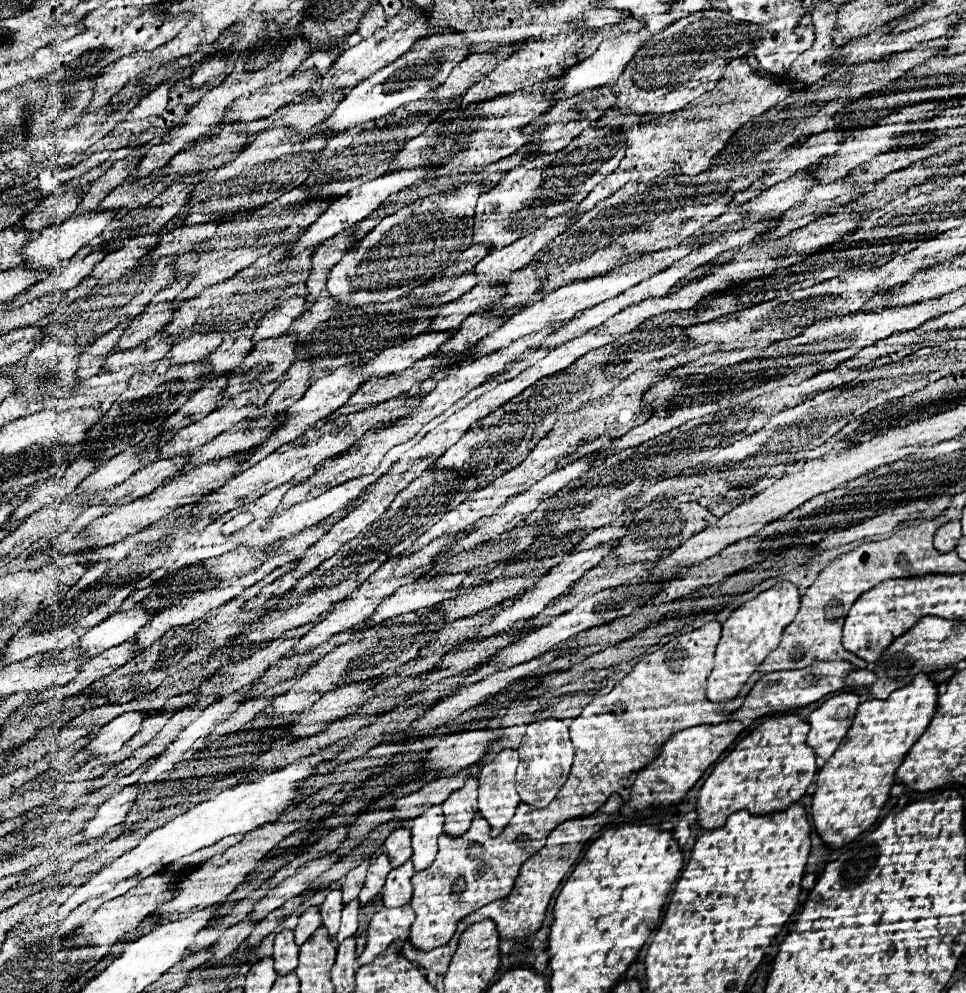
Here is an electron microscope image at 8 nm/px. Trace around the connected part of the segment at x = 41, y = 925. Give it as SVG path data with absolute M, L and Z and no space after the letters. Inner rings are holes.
M339 740L327 748L323 748L321 752L301 758L289 766L285 766L283 770L277 770L257 782L241 782L235 788L223 790L219 794L215 794L213 798L199 802L197 806L193 806L191 810L187 810L185 814L169 820L165 826L155 828L153 832L149 832L139 846L135 846L133 850L125 852L123 856L115 858L111 864L103 866L97 874L91 876L89 882L85 882L83 886L75 888L75 894L71 894L65 904L59 906L59 910L55 912L55 916L51 916L51 910L39 910L33 916L27 916L25 920L21 920L21 942L23 944L33 944L39 942L45 936L57 934L57 936L67 936L69 932L73 932L75 928L79 928L85 920L89 920L93 914L93 908L99 908L103 902L113 900L121 894L125 894L129 890L129 886L139 884L143 878L159 872L161 868L165 868L167 864L171 864L165 858L183 858L195 850L201 850L205 846L211 846L215 842L219 842L225 836L231 834L245 834L261 824L267 822L275 822L277 816L289 808L293 808L293 800L299 796L295 790L301 786L303 778L313 774L313 768L321 762L321 760L329 760L333 758L333 754L337 754L349 740Z

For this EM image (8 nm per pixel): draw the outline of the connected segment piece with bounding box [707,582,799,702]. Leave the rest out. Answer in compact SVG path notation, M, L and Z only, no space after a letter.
M777 582L769 590L759 592L755 598L747 600L741 608L733 610L723 622L721 640L715 650L715 666L707 678L707 698L711 702L731 700L739 694L741 686L755 672L755 668L773 652L781 642L781 632L793 622L799 610L799 590L791 582Z

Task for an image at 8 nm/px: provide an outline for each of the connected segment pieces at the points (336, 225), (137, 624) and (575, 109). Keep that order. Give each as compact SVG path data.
M421 166L409 168L409 170L397 170L397 172L393 172L393 174L385 174L385 176L379 176L377 180L365 182L365 184L361 184L359 188L353 188L353 190L351 190L349 194L345 194L345 196L335 198L335 200L329 204L329 208L317 218L317 222L313 222L309 228L305 228L305 230L299 234L299 238L291 244L289 256L295 256L295 254L303 252L305 248L313 248L313 246L317 246L317 244L321 244L321 242L333 238L335 234L339 234L339 232L343 232L343 230L355 226L357 222L361 222L363 218L367 218L379 204L383 204L383 202L387 200L387 196L391 196L391 194L395 194L395 192L407 188L407 186L413 186L413 184L417 184L419 180L423 180L423 168L421 168Z
M135 604L127 612L115 612L107 620L99 622L95 628L87 630L79 638L79 648L83 650L83 658L97 656L107 648L119 646L137 634L149 622L149 612Z
M597 88L589 90L585 94L577 94L569 100L561 100L551 112L549 120L557 122L569 122L569 120L597 120L605 114L605 108L613 104L611 88Z

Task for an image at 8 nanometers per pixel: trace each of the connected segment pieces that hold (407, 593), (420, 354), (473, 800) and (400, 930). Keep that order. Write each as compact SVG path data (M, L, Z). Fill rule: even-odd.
M425 574L417 582L401 586L395 594L387 596L379 604L379 608L375 608L375 612L367 618L367 624L363 626L363 630L393 616L415 612L419 608L431 608L437 602L439 602L439 574L435 576Z
M425 332L425 334L419 334L419 336L411 338L411 340L405 340L399 346L391 346L391 348L381 350L375 358L371 358L359 370L367 378L401 372L401 370L409 368L413 362L437 352L439 346L447 340L447 336L449 336L449 332Z
M469 776L463 788L451 792L441 806L445 814L445 832L449 836L461 836L461 832L467 832L477 812L477 780Z
M409 904L399 906L399 908L387 908L381 906L379 912L369 922L367 930L367 944L361 956L357 956L357 964L369 964L375 960L377 954L385 952L385 948L393 940L407 940L409 938L409 926L413 924L415 914Z

